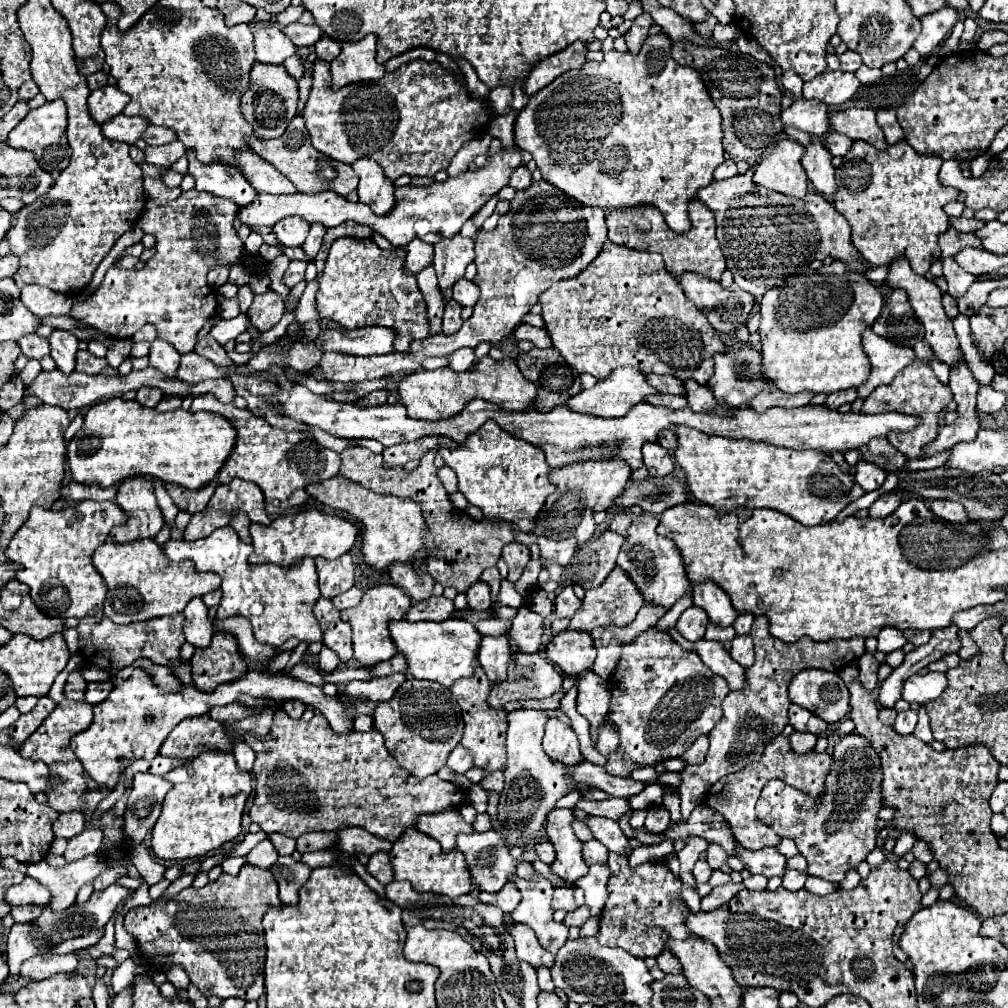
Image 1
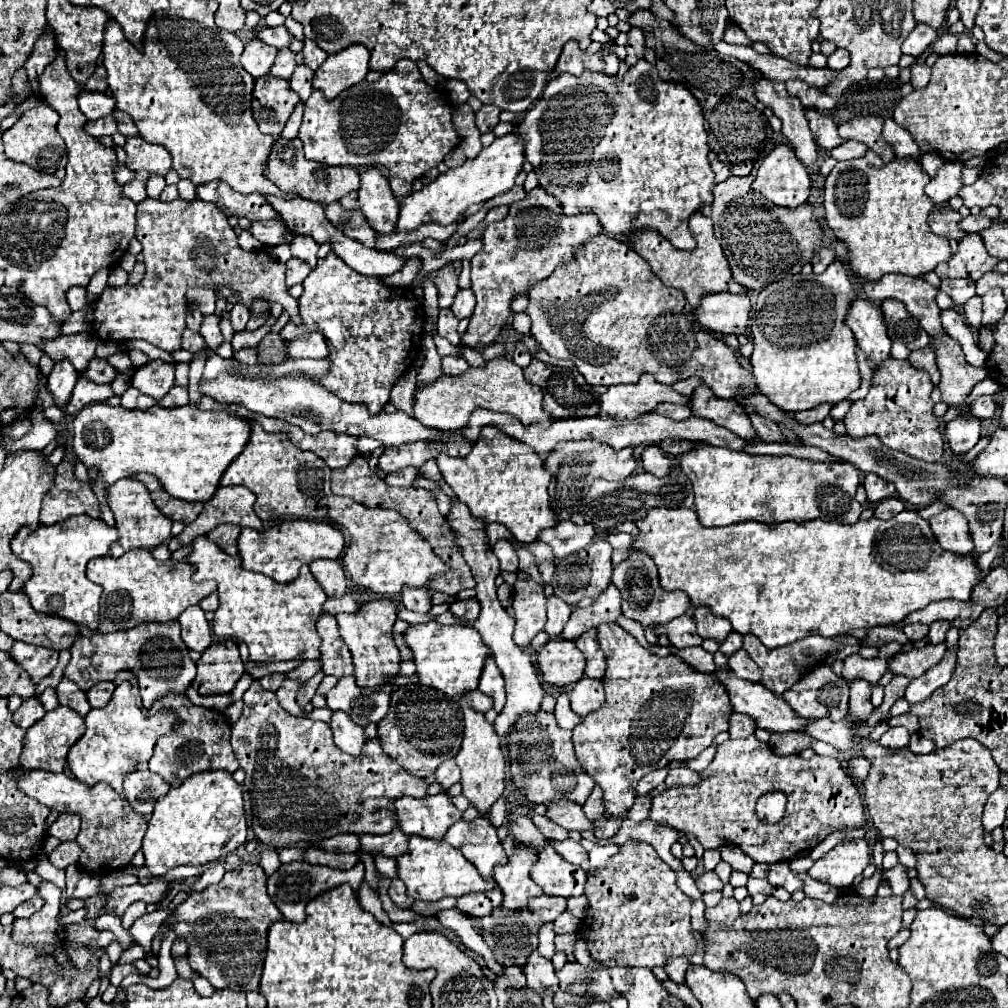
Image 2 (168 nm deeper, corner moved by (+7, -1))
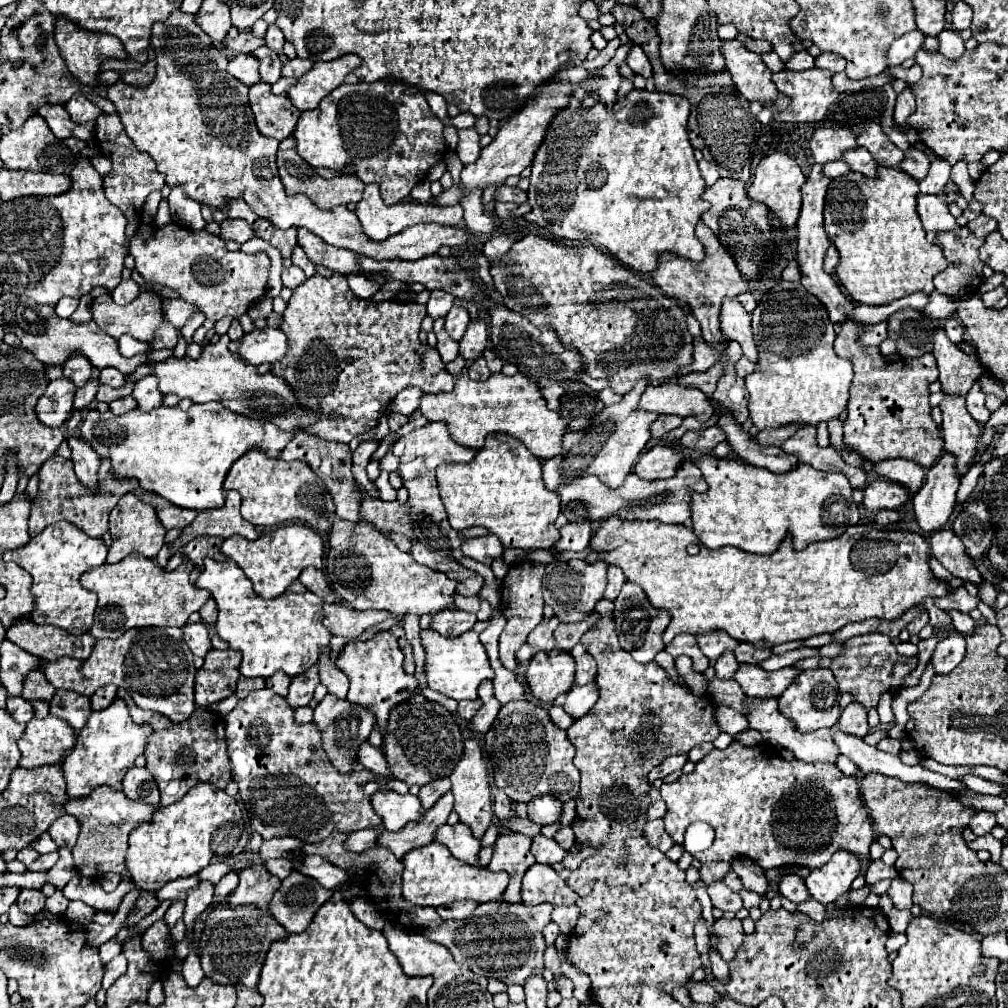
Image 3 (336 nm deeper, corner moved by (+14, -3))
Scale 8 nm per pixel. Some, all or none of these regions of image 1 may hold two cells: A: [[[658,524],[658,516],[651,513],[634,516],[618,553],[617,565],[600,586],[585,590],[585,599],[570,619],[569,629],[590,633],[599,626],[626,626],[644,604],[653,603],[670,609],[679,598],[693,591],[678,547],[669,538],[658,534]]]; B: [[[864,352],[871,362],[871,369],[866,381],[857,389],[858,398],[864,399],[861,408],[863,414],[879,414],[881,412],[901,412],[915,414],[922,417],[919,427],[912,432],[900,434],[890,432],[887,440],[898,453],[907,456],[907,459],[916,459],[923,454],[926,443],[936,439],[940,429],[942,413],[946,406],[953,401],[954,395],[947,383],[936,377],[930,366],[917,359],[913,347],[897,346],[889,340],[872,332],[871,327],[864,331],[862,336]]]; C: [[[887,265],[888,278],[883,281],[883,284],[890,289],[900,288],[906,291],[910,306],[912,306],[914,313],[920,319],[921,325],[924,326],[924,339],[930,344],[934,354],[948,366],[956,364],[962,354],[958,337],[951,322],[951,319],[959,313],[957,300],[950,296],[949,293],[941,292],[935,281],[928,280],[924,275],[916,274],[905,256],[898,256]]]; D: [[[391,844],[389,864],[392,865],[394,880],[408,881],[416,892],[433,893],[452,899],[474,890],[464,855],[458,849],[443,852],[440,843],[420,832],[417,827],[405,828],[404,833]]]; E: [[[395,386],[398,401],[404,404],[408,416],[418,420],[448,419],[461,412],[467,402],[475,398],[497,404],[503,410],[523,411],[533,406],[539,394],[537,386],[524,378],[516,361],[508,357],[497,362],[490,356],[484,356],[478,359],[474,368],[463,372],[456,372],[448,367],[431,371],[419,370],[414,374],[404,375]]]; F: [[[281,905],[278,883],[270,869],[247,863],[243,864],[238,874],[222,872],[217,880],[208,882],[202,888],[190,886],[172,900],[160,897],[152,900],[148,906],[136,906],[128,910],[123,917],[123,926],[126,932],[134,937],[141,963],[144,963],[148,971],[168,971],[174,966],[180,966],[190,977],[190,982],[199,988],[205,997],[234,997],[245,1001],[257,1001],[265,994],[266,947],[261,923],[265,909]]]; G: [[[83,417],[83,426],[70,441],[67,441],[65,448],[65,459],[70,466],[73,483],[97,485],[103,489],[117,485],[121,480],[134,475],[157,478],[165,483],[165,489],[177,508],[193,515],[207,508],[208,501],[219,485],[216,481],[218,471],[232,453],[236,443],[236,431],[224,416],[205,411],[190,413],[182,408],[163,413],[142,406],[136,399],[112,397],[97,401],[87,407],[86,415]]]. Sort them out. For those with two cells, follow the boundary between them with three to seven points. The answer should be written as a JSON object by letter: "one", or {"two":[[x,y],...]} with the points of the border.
{"A":{"two":[[617,566],[627,573],[639,590],[645,603]]},"B":{"two":[[917,359],[911,361],[888,383],[878,385],[864,399]]},"C":{"two":[[943,292],[941,294],[943,310],[951,318]]},"D":"one","E":"one","F":"one","G":{"two":[[215,480],[209,481],[196,489],[190,489],[175,482],[165,483]]}}

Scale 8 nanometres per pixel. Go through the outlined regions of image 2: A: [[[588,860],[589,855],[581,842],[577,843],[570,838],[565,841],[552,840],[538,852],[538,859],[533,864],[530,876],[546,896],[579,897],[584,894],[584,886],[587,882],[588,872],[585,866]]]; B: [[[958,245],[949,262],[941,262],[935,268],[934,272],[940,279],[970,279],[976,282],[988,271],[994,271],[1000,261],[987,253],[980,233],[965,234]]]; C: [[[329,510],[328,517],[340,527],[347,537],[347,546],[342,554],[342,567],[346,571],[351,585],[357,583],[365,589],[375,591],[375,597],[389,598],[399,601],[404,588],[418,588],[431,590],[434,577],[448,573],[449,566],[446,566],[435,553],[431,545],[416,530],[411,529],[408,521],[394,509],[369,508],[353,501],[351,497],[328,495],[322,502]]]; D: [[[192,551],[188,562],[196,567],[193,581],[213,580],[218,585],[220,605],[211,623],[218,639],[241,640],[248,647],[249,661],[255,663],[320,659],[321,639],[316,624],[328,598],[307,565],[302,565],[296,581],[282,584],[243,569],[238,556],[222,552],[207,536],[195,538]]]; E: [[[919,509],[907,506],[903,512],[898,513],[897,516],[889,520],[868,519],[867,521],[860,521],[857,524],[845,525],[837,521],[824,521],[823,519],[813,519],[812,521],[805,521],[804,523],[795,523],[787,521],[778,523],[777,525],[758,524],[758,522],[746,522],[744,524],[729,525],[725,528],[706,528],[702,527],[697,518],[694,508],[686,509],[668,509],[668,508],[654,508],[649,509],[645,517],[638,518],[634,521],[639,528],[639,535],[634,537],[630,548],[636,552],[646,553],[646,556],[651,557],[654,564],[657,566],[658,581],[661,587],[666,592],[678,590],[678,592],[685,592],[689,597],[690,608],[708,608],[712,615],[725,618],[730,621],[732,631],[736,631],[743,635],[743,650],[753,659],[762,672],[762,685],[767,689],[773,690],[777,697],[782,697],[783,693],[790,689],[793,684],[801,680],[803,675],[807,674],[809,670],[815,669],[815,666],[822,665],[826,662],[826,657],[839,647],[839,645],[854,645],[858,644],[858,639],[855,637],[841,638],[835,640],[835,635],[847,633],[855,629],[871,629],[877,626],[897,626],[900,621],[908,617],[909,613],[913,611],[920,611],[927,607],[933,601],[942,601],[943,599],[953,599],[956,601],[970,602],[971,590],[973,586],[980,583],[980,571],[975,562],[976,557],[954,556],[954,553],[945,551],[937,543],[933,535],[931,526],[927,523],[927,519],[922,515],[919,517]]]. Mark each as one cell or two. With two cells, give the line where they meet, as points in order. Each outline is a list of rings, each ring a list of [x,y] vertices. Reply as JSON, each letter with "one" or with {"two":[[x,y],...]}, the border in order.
{"A":{"two":[[551,842],[553,849],[560,856],[569,862],[584,867]]},"B":"one","C":"one","D":"one","E":{"two":[[743,635],[752,634],[769,648],[792,643],[811,634],[832,638]]}}

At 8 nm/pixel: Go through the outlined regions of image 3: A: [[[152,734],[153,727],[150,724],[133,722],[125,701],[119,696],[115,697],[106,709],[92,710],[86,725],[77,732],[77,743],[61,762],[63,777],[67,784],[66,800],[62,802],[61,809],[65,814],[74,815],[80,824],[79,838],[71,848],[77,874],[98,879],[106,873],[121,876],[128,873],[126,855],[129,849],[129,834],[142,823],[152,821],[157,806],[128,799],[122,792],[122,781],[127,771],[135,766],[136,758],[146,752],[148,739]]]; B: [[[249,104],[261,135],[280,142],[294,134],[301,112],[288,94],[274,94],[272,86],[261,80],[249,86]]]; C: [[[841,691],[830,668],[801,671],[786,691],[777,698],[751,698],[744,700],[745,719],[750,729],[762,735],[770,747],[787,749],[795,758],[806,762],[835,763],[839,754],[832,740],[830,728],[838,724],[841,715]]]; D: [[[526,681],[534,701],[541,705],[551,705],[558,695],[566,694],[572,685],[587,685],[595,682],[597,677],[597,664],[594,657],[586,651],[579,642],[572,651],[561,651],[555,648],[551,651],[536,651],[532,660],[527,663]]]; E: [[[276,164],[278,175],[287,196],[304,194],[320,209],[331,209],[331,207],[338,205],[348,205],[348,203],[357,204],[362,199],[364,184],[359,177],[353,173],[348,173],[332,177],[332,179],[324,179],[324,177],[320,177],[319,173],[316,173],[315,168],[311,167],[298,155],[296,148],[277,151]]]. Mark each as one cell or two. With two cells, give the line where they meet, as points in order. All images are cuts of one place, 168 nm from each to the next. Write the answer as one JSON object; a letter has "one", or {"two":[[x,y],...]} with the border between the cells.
{"A":{"two":[[121,790],[116,790],[112,786],[102,784],[96,786],[85,796],[66,798]]},"B":"one","C":{"two":[[777,698],[777,708],[800,731],[812,731],[822,727],[829,728]]},"D":{"two":[[570,652],[574,659],[575,683]]},"E":"one"}

